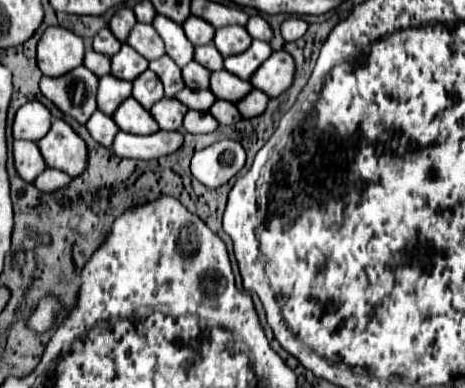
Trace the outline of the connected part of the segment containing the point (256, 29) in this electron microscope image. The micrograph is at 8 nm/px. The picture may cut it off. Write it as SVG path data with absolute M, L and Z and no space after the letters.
M251 16L245 28L247 28L247 32L251 34L251 38L257 38L257 40L265 40L265 42L269 42L271 36L273 36L271 26L269 26L261 16Z

